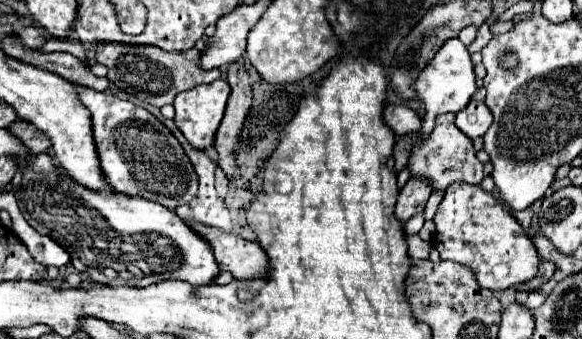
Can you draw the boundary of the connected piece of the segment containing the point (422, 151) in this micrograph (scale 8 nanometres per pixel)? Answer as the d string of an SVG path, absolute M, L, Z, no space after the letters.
M444 113L436 117L436 127L430 135L430 139L422 141L420 133L412 133L414 135L414 149L408 161L410 173L418 175L418 177L426 177L432 181L434 189L448 189L452 183L464 181L470 185L480 185L480 181L484 179L482 173L482 163L476 159L476 151L472 145L472 139L466 137L454 123L454 113Z

